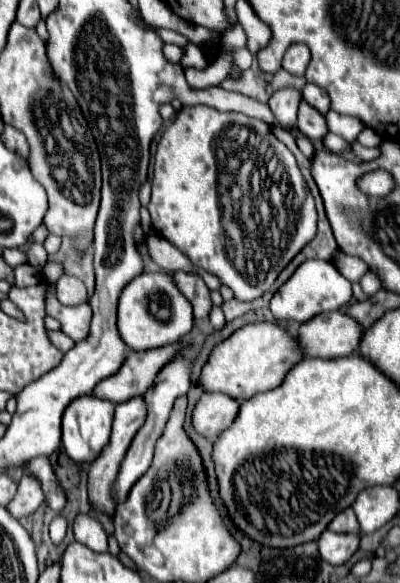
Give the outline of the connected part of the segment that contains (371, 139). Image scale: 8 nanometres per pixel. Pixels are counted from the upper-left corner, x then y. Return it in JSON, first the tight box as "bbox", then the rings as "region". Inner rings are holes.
{"bbox":[357,129,379,147],"region":[[[363,129],[361,131],[361,135],[357,137],[357,141],[361,143],[361,145],[365,145],[365,147],[377,147],[379,145],[379,135],[377,133],[373,133],[373,129]]]}

